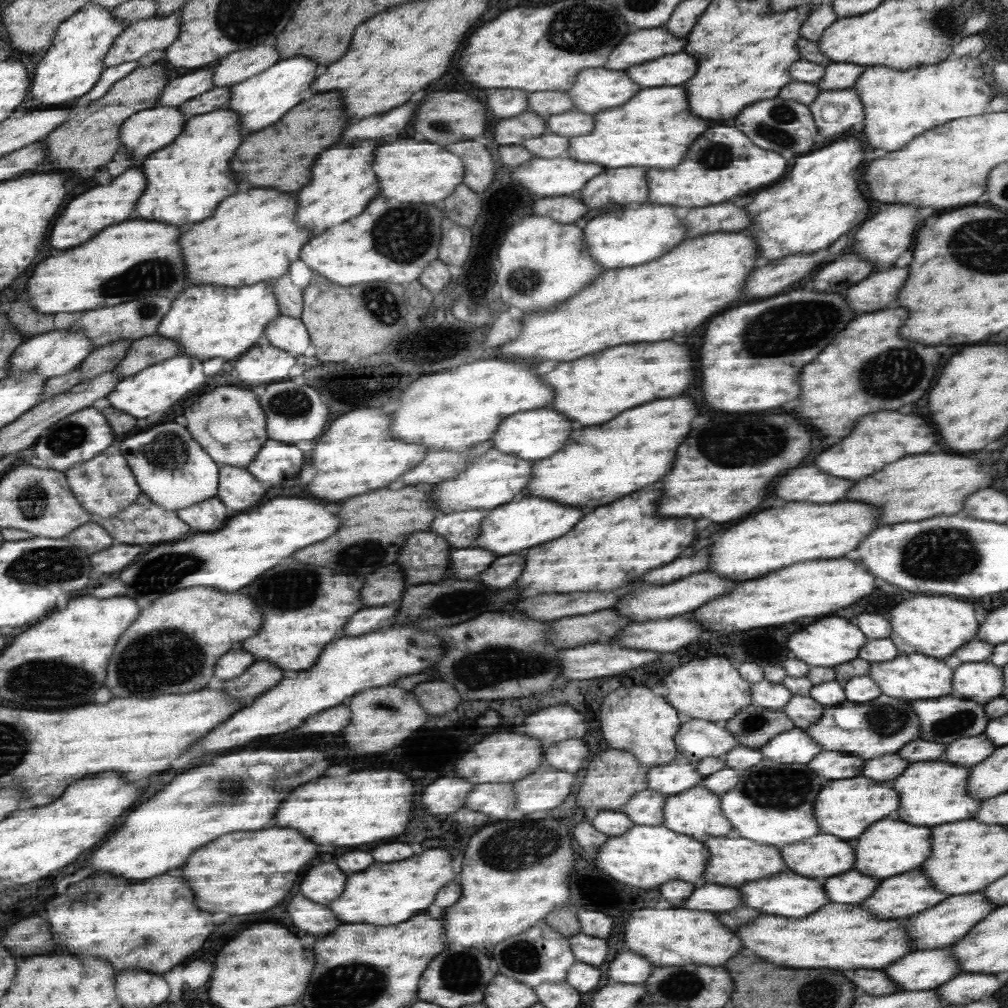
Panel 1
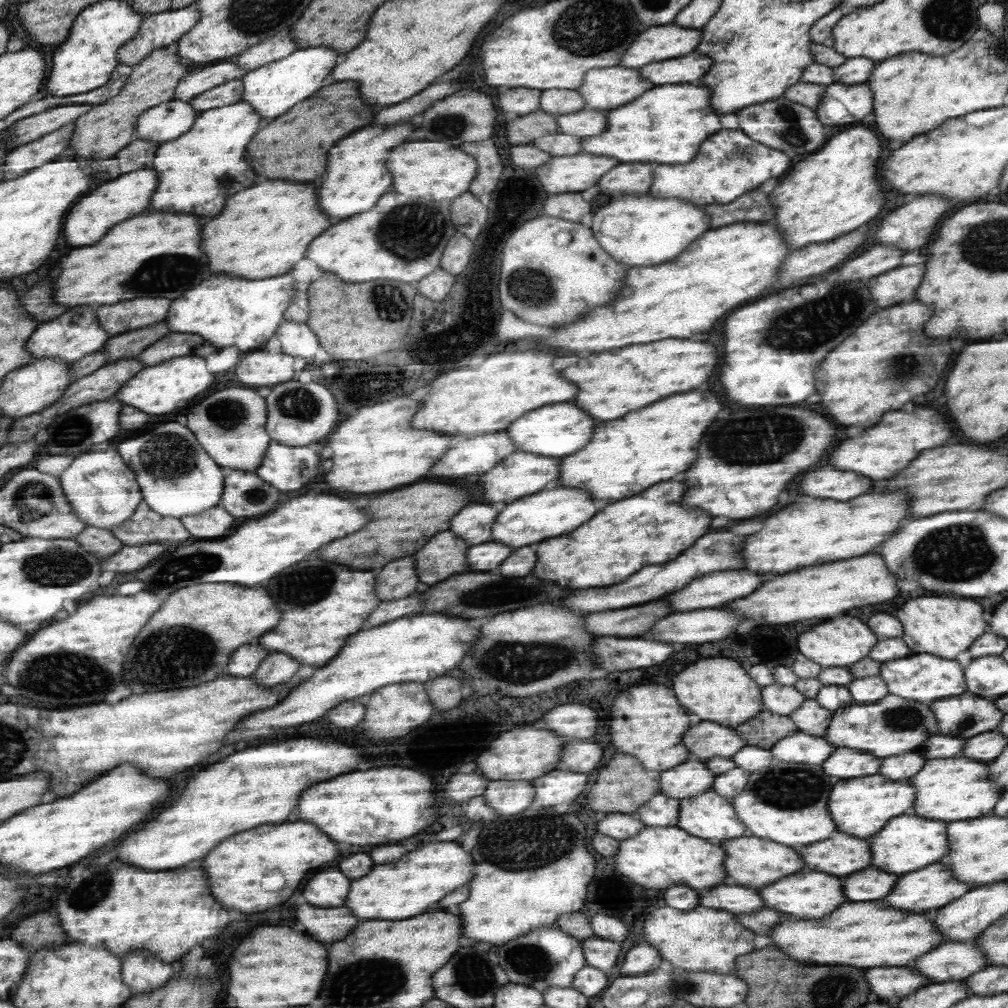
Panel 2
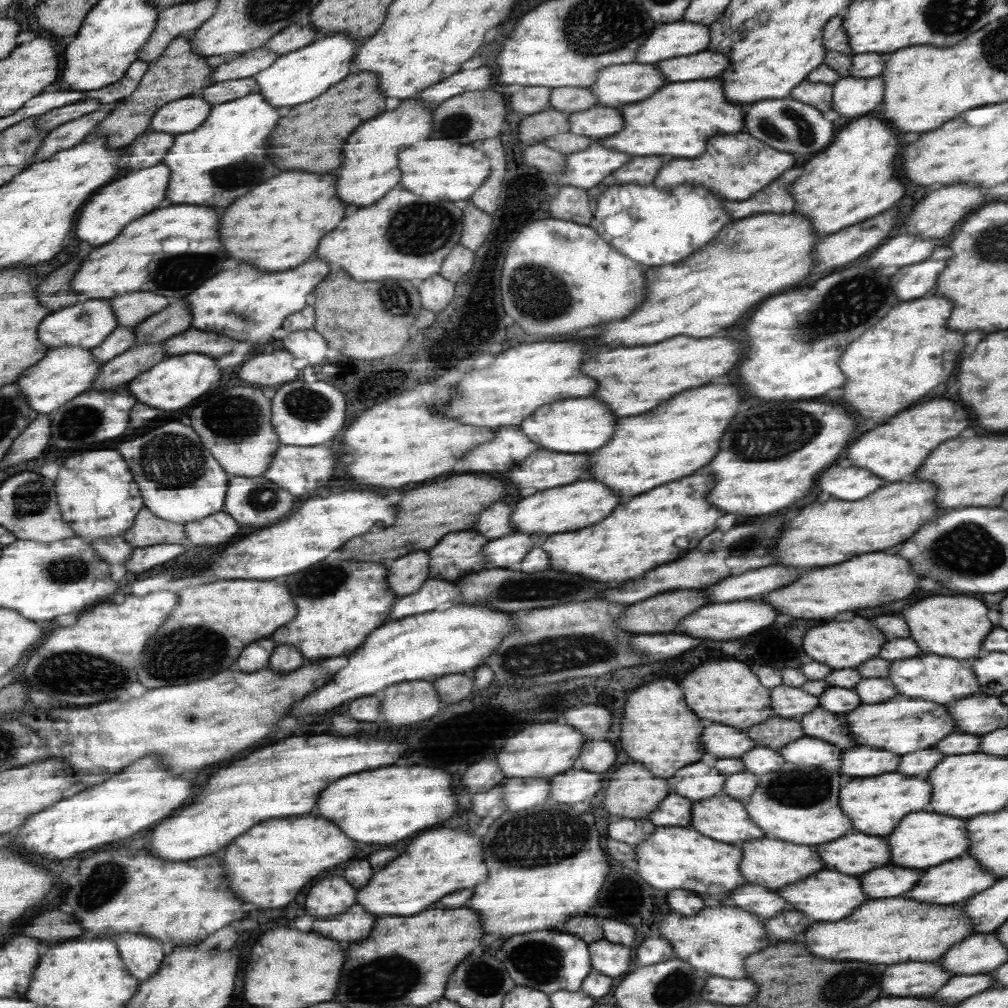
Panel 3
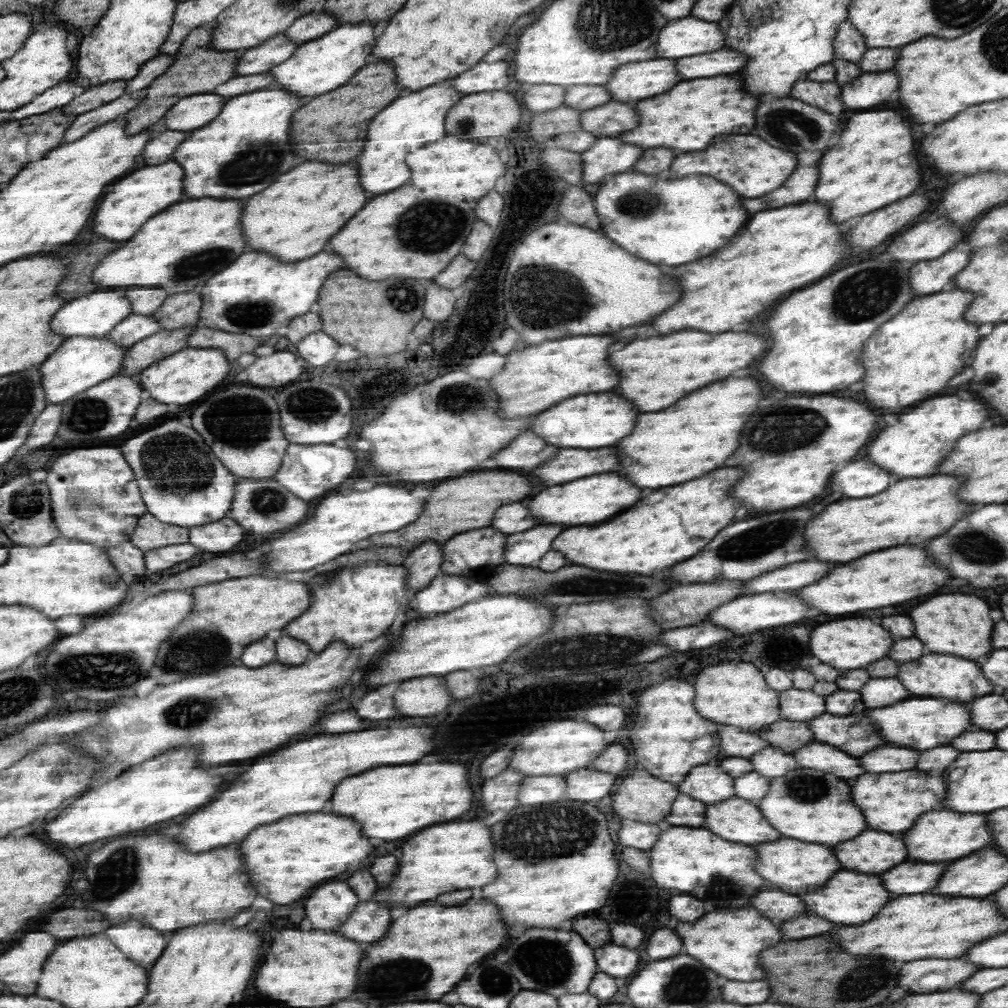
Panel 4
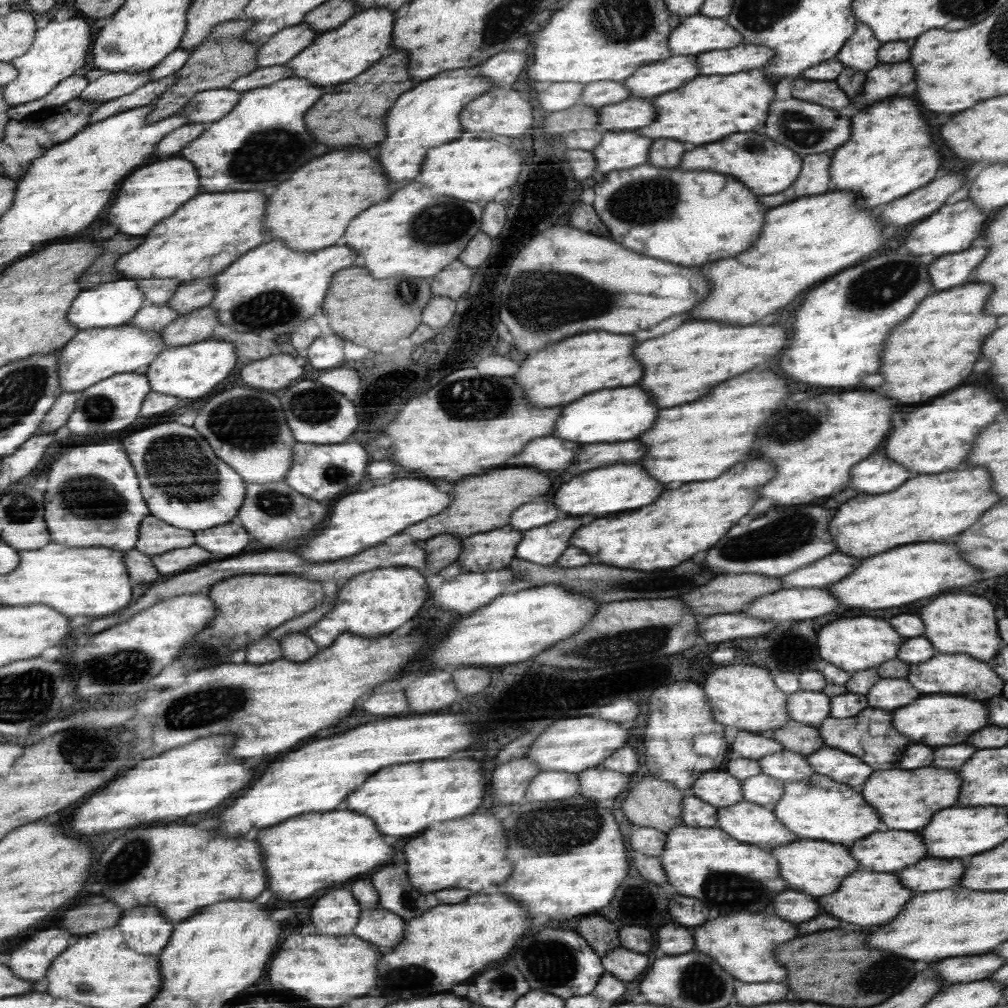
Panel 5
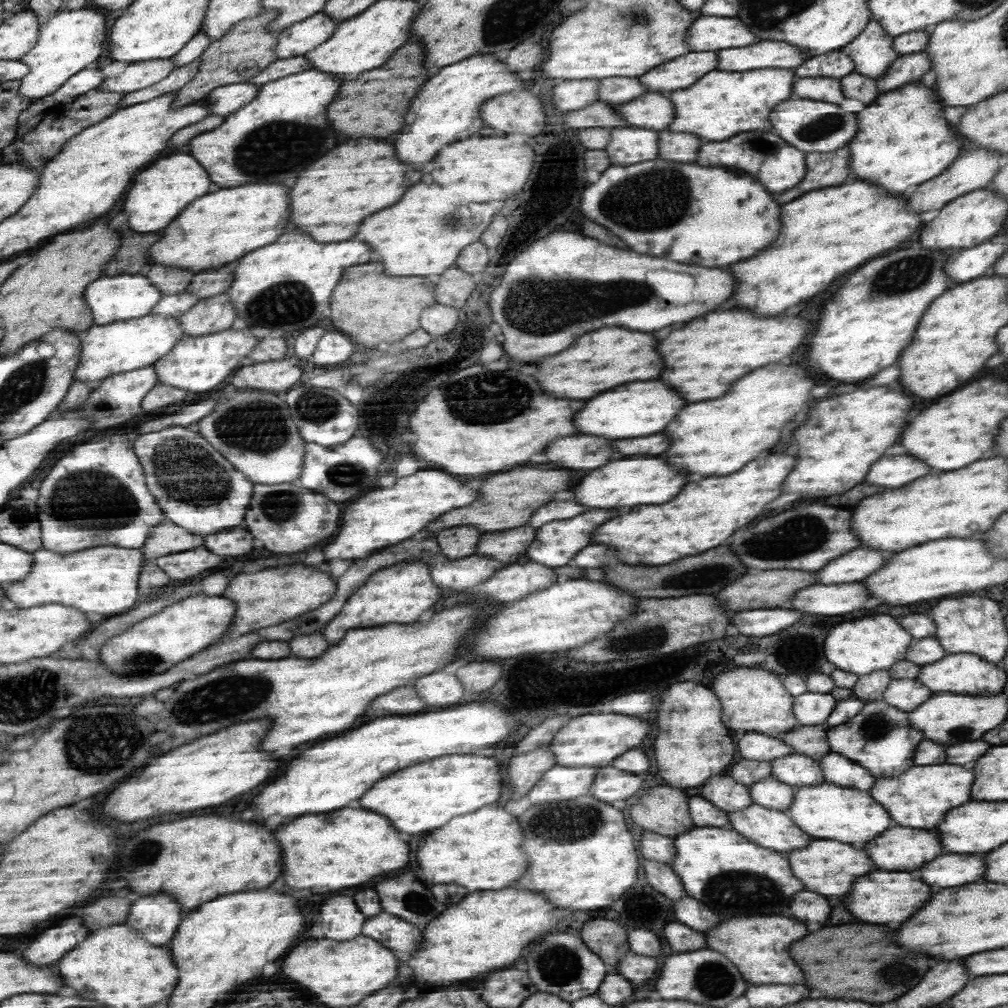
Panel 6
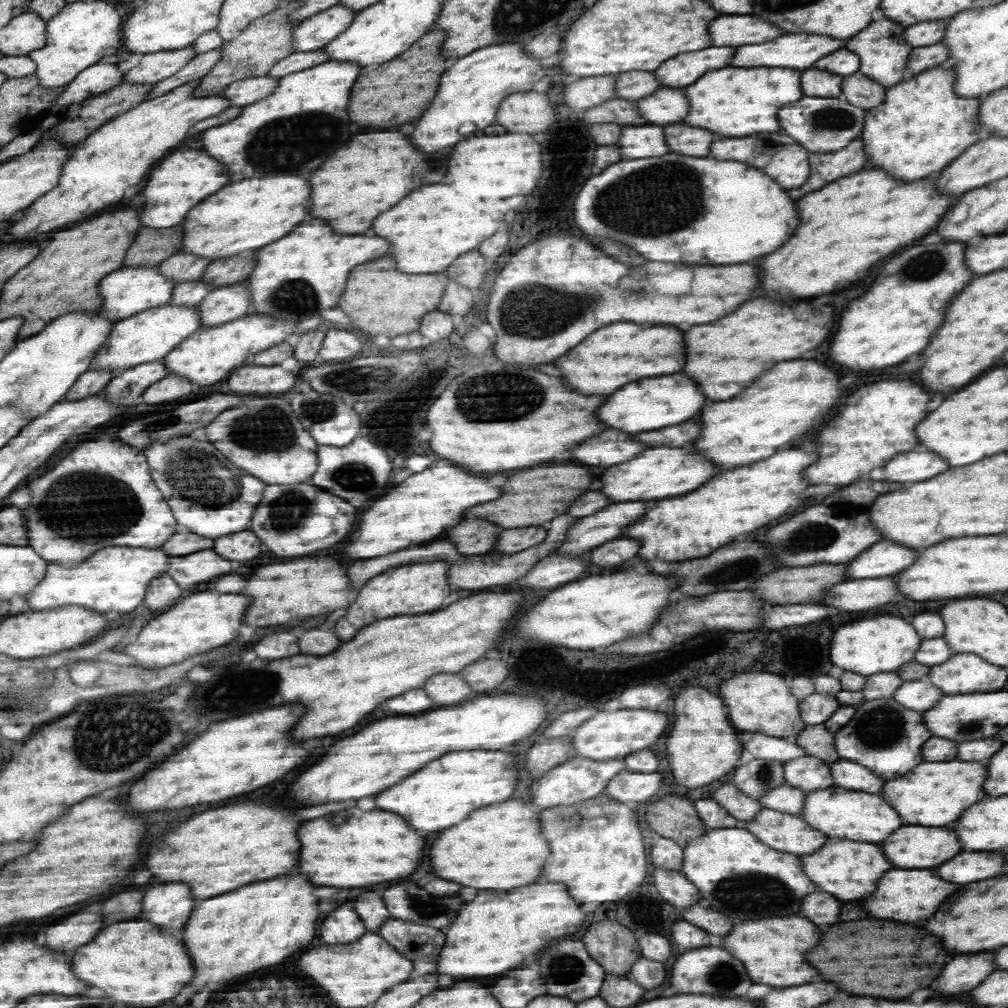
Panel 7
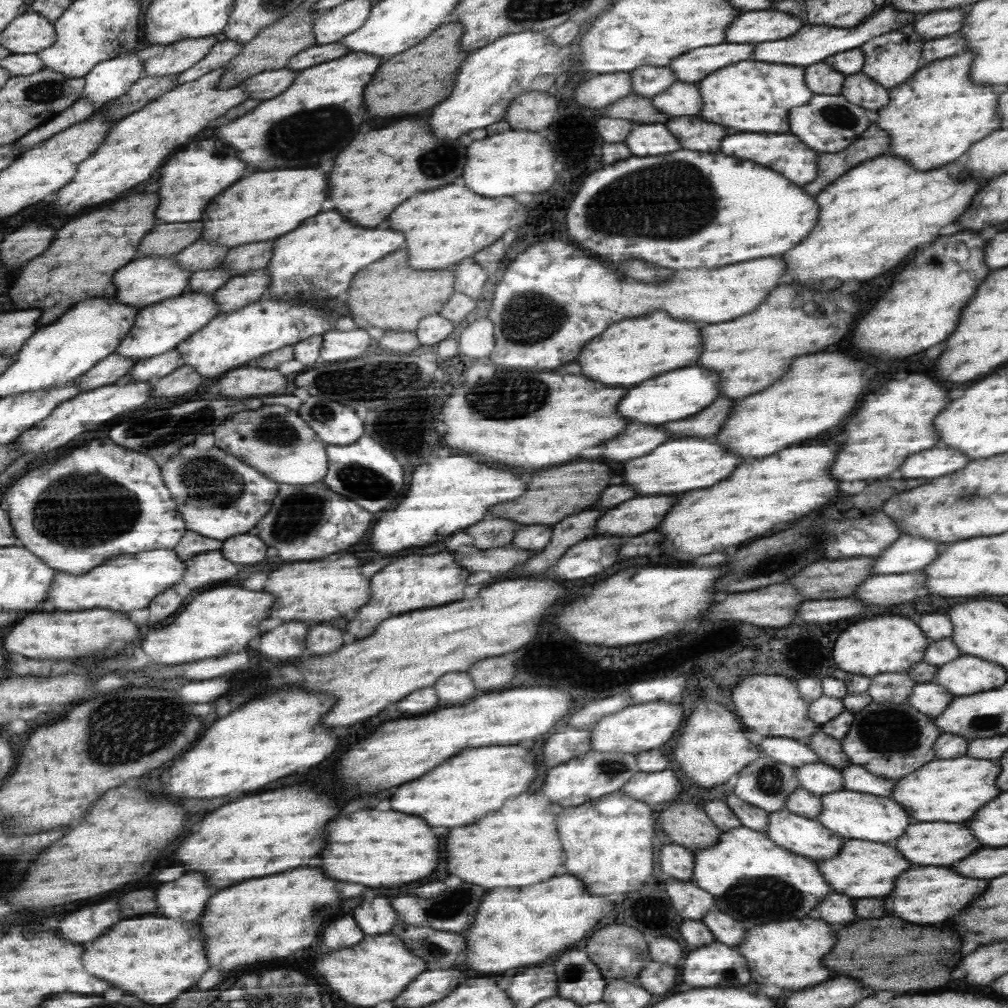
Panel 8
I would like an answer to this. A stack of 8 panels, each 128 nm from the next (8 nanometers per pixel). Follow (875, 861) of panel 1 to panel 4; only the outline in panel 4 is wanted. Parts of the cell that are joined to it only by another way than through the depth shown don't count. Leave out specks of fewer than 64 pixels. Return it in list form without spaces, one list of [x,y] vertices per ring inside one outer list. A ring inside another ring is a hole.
[[[952,810],[926,812],[926,816],[922,816],[922,824],[918,824],[914,832],[906,832],[906,840],[910,840],[910,852],[914,852],[914,860],[920,862],[956,860],[988,846],[992,842],[992,834],[986,824],[986,816],[988,814],[958,814]]]

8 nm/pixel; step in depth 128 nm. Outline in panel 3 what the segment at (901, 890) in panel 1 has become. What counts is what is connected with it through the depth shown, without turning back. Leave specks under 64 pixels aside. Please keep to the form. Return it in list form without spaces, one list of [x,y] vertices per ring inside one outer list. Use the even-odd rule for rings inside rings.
[[[966,856],[966,858],[958,858],[958,860],[950,860],[948,864],[940,864],[934,868],[928,868],[920,882],[918,888],[912,888],[906,896],[914,898],[914,900],[926,900],[926,902],[934,902],[934,904],[954,904],[954,902],[962,902],[972,898],[976,892],[982,892],[986,888],[990,888],[994,882],[998,880],[998,876],[992,876],[990,872],[986,872],[983,866],[976,862],[976,858]]]

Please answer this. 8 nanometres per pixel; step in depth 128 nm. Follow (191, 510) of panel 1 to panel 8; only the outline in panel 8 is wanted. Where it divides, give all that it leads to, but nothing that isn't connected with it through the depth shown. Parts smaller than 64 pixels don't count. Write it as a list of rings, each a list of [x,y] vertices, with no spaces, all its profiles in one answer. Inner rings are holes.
[[[252,534],[234,536],[234,540],[224,540],[226,548],[222,548],[222,554],[226,560],[234,564],[258,564],[266,558],[266,544],[262,538]]]

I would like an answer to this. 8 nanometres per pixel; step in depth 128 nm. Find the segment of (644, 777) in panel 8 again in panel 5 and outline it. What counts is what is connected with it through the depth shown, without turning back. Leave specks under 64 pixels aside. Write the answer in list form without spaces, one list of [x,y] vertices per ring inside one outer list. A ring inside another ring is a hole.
[[[602,766],[589,768],[579,773],[581,780],[581,790],[579,795],[586,798],[594,798],[595,800],[606,800],[606,798],[614,798],[622,792],[626,792],[630,778],[626,773],[614,772]]]

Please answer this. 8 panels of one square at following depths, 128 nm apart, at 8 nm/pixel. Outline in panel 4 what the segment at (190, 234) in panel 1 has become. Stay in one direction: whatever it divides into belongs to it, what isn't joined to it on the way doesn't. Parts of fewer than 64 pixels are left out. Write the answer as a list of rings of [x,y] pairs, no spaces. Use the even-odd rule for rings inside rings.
[[[304,162],[294,172],[288,172],[274,184],[274,188],[266,188],[260,196],[252,196],[246,202],[246,232],[250,232],[250,248],[260,252],[274,252],[282,256],[282,260],[298,262],[322,252],[328,240],[368,202],[368,192],[360,186],[358,168],[346,164],[328,164],[328,162]]]

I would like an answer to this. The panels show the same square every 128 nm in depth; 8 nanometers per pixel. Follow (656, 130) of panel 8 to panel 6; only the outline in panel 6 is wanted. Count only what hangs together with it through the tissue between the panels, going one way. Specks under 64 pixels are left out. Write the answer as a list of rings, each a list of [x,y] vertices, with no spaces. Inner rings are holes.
[[[616,128],[612,130],[612,140],[606,146],[612,164],[654,160],[658,156],[658,132],[646,128]]]

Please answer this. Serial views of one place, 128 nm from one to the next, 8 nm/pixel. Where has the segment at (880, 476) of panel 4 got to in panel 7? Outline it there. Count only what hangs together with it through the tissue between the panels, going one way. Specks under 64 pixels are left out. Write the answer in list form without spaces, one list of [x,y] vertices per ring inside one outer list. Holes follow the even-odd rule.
[[[906,452],[886,464],[884,472],[894,482],[922,482],[948,470],[950,464],[934,452]]]

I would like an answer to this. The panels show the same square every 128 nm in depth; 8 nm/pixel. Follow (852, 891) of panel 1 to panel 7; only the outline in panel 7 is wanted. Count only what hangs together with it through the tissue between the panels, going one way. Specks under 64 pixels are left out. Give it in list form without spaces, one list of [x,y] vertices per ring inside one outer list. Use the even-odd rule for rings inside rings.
[[[962,852],[950,864],[942,864],[938,872],[956,884],[978,882],[1002,874],[1004,856],[1000,852]]]

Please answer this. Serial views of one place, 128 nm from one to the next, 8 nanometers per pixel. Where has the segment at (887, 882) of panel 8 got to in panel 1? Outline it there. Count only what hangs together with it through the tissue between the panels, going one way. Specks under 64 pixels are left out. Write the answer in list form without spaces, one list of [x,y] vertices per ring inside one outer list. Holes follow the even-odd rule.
[[[709,836],[706,844],[710,844],[710,852],[714,852],[714,864],[710,864],[710,876],[706,876],[706,882],[710,884],[724,884],[724,886],[742,886],[746,882],[754,882],[760,878],[768,878],[772,874],[778,874],[787,870],[786,860],[782,860],[782,852],[772,845],[756,844],[746,840],[746,837],[736,836]]]

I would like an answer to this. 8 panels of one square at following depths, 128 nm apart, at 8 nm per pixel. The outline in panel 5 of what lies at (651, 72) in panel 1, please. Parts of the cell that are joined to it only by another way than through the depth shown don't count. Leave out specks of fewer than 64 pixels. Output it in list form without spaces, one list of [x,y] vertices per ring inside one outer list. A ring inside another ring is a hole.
[[[740,44],[730,50],[714,50],[698,56],[702,60],[702,76],[708,74],[736,74],[752,68],[764,68],[766,62],[774,56],[772,48],[756,44]]]

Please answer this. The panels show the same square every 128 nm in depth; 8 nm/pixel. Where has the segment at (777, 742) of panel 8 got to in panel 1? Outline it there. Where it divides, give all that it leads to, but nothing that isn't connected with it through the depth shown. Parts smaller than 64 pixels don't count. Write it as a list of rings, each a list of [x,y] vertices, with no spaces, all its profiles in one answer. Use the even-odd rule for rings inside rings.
[[[694,718],[682,724],[682,732],[678,732],[678,748],[694,762],[708,756],[720,758],[734,746],[738,746],[734,734],[714,722]]]

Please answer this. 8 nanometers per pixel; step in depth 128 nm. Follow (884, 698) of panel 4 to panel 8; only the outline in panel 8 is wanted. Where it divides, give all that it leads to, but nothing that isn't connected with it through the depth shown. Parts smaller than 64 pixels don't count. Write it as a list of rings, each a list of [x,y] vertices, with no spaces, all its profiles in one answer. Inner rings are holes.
[[[938,683],[917,684],[911,692],[909,702],[916,710],[926,716],[940,716],[955,696]]]

